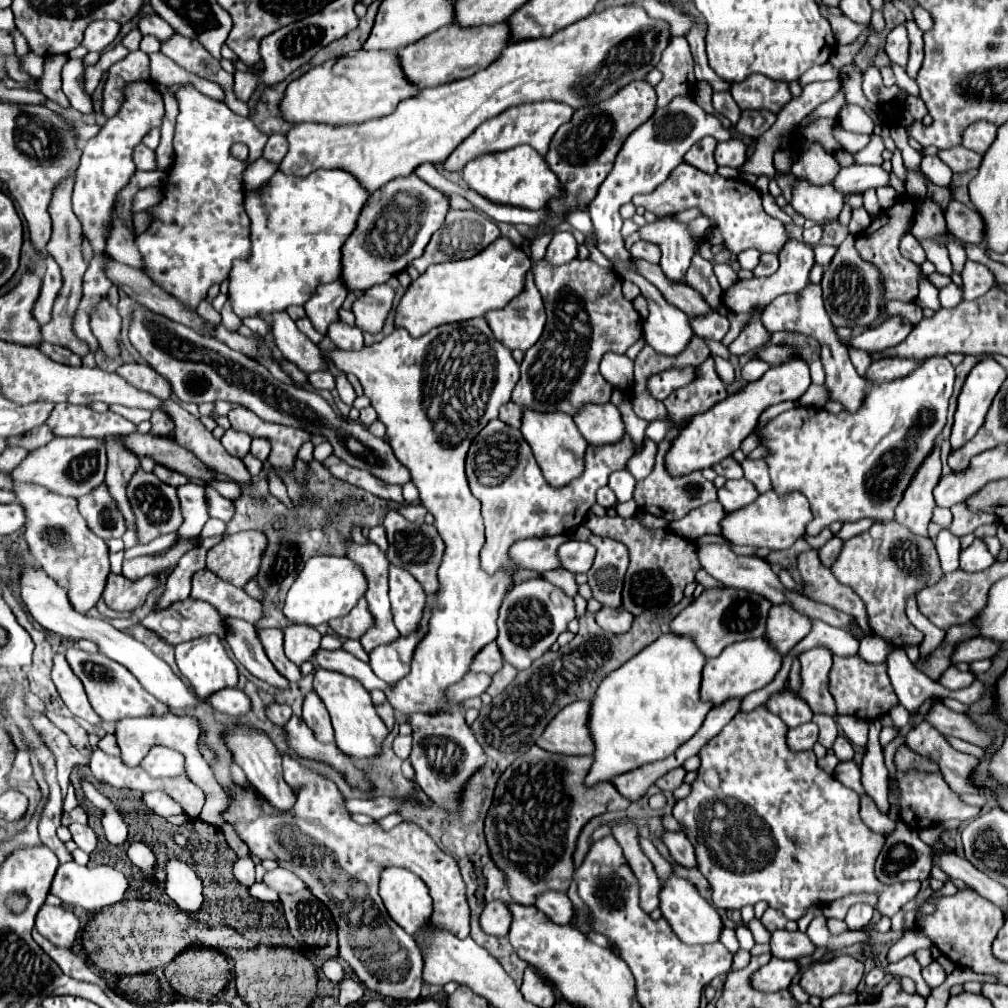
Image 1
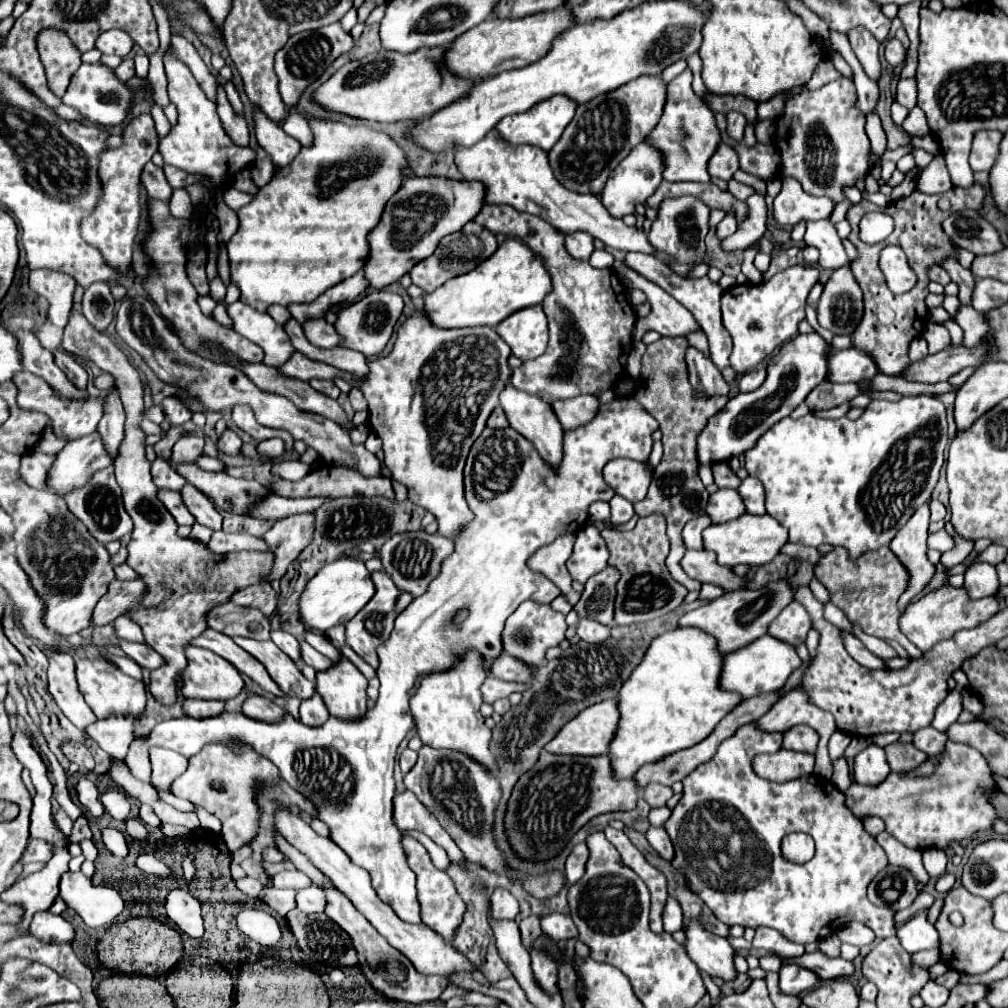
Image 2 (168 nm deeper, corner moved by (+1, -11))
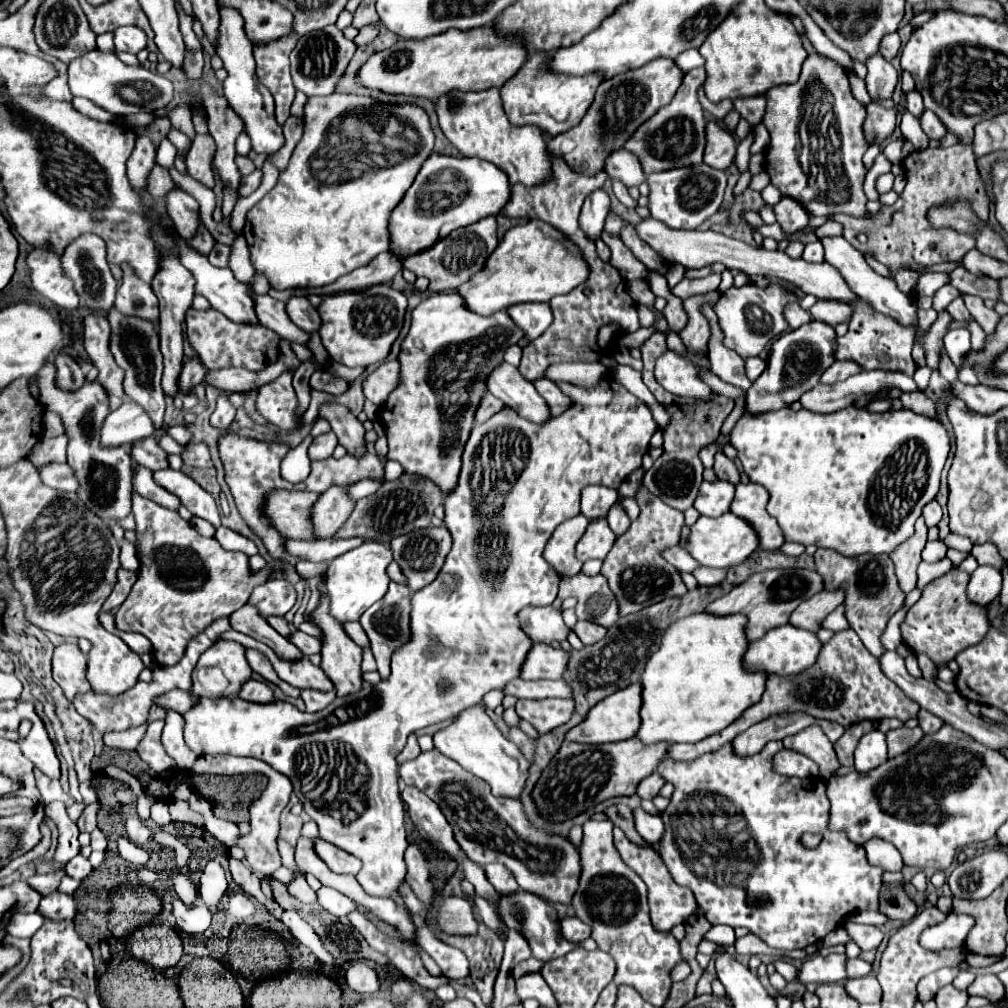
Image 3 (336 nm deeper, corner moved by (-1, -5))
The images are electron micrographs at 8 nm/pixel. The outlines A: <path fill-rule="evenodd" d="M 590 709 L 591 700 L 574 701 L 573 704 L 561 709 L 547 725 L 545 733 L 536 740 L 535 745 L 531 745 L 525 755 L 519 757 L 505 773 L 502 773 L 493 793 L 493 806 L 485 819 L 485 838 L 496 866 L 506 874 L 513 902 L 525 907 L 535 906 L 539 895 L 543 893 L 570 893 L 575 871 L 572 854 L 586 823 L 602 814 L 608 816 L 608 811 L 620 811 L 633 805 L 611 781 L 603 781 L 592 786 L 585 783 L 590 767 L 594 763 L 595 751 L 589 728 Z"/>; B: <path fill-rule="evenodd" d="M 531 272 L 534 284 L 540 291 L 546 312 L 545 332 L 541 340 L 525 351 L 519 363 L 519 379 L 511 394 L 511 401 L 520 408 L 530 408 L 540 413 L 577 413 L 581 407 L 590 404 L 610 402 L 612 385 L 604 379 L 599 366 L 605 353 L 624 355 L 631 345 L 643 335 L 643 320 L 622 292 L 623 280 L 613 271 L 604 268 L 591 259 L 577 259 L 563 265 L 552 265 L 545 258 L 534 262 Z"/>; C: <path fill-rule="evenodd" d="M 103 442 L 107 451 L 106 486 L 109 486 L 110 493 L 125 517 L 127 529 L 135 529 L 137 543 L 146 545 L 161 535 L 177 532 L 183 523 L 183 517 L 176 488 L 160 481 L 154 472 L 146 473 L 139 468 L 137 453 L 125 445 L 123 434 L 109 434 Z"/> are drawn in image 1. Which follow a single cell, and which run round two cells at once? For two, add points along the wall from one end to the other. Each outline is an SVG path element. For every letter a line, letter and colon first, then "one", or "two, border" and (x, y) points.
A: two, border (535, 744), (551, 752), (561, 754), (592, 755)
B: one
C: two, border (139, 468), (131, 475), (125, 486), (125, 496), (134, 517), (135, 528)

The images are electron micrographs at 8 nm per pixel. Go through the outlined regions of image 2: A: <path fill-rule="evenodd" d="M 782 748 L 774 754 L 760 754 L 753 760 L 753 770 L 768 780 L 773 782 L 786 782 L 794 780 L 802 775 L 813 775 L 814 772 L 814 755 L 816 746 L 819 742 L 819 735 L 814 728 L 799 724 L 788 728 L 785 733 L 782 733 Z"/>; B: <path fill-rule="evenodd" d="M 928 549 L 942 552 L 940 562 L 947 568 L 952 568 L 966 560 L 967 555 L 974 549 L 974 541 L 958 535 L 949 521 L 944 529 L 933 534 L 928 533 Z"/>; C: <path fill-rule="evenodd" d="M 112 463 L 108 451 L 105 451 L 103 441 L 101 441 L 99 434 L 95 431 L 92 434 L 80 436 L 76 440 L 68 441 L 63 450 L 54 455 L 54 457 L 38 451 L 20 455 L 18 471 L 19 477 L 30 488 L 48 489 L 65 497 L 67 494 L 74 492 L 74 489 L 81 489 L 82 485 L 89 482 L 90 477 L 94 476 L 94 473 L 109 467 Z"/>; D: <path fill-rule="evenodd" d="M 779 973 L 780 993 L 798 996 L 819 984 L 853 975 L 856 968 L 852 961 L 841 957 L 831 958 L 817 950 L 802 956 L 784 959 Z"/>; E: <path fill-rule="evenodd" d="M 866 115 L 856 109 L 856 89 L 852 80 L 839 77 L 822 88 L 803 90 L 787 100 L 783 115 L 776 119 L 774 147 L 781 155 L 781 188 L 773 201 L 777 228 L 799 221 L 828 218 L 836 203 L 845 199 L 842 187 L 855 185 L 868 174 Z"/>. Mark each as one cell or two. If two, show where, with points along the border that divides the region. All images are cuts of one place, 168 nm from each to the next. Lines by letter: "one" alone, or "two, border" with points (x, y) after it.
A: two, border (782, 747), (798, 751), (809, 751), (812, 754)
B: two, border (944, 528), (952, 539), (953, 545), (942, 553)
C: two, border (54, 457), (47, 470), (46, 488)
D: two, border (784, 964), (794, 963), (808, 968), (821, 982)
E: two, border (781, 178), (783, 176), (792, 177), (806, 192), (811, 195), (827, 195), (835, 203)

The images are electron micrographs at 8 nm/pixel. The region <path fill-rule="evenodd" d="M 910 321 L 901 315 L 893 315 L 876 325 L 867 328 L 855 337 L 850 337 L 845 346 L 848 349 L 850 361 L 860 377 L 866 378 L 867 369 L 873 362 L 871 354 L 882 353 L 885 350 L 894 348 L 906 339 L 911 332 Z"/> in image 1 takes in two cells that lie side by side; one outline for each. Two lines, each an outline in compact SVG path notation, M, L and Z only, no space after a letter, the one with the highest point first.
M893 315L876 325L867 328L855 337L850 337L845 346L861 349L869 354L882 353L885 350L894 348L906 339L911 332L910 321L901 315Z
M847 347L846 349L848 349L848 356L857 371L856 373L858 373L860 377L866 378L867 369L870 368L872 365L871 363L873 362L871 354L862 351L861 349L854 349L854 347Z

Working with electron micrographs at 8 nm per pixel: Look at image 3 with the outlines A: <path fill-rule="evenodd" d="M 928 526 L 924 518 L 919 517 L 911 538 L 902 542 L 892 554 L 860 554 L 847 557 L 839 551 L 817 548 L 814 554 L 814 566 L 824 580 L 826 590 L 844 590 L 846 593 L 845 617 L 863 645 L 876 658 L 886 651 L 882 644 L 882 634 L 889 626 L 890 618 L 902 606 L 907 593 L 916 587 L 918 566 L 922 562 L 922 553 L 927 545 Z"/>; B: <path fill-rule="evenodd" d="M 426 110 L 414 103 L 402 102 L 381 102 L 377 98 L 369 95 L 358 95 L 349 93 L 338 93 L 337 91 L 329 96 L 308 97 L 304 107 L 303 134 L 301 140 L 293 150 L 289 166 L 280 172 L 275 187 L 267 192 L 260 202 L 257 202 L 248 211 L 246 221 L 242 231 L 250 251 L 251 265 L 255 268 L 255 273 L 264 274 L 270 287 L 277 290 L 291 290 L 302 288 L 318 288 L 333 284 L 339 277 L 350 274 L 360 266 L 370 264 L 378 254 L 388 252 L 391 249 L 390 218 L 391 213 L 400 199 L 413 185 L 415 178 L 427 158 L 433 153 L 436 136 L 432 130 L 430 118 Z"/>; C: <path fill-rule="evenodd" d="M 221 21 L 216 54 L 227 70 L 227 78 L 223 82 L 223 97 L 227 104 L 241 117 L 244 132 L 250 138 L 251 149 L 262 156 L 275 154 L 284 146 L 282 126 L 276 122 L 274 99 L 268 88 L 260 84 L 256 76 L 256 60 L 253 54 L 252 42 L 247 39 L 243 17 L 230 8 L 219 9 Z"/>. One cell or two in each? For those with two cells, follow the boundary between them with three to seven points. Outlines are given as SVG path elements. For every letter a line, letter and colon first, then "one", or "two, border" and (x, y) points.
A: two, border (890, 555), (897, 585), (905, 594)
B: one
C: one

